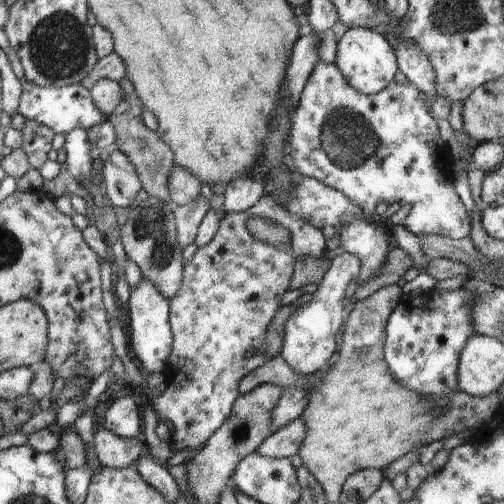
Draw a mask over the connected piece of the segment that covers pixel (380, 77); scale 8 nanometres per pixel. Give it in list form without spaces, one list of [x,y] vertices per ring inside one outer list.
[[[353,27],[337,43],[337,56],[334,63],[357,92],[376,95],[390,85],[394,80],[394,74],[398,72],[392,48],[384,35],[377,34],[366,27]]]

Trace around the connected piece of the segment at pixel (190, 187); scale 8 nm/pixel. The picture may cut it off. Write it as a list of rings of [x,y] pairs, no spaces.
[[[178,165],[169,177],[169,194],[173,206],[183,206],[201,196],[201,183],[195,175]]]

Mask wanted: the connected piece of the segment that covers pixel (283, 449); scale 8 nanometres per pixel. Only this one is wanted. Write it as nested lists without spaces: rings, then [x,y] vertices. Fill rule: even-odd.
[[[301,418],[291,421],[287,426],[274,431],[268,439],[265,439],[264,443],[260,444],[258,452],[264,457],[276,459],[294,456],[300,452],[306,430],[306,425]]]

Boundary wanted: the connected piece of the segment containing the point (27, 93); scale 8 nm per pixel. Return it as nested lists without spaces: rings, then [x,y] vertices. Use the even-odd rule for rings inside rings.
[[[24,80],[24,91],[17,109],[28,120],[36,120],[39,124],[49,127],[56,135],[59,133],[68,135],[76,127],[84,127],[86,130],[100,125],[108,115],[100,113],[96,109],[90,90],[82,84],[72,84],[64,87],[40,87]]]

